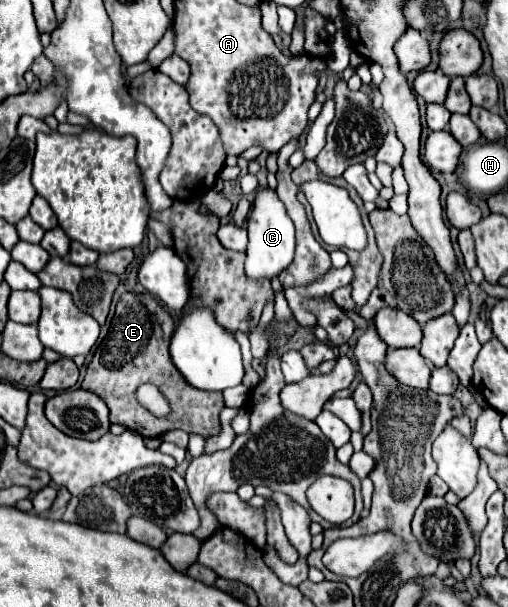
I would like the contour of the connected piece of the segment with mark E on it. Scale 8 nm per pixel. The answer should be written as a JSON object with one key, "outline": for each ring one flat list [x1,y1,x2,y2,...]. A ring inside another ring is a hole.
{"outline":[[123,294,117,302,117,310,109,328,109,334,95,350,87,374,83,380,83,388,101,396,109,410,113,424,127,424,135,428,145,438,161,436,169,430,185,430,189,434,199,434,203,438,215,436,221,432,219,412,223,410,223,394,197,390,185,382,181,372,175,368,169,356,169,342,175,330,175,322,171,314,149,294],[123,356,133,356,123,360],[151,382,159,388,159,392,167,398,171,412,165,418,157,418,149,414,135,398,135,392,141,384]]}

